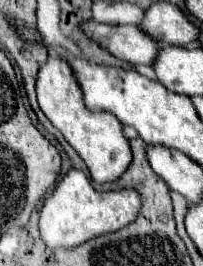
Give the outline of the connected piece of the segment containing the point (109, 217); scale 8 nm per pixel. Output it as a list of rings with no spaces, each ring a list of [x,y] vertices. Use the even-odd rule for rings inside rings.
[[[72,168],[56,184],[40,210],[40,236],[50,248],[74,248],[96,236],[112,234],[132,224],[142,208],[142,196],[136,188],[120,188],[114,192],[98,192],[92,180]]]

